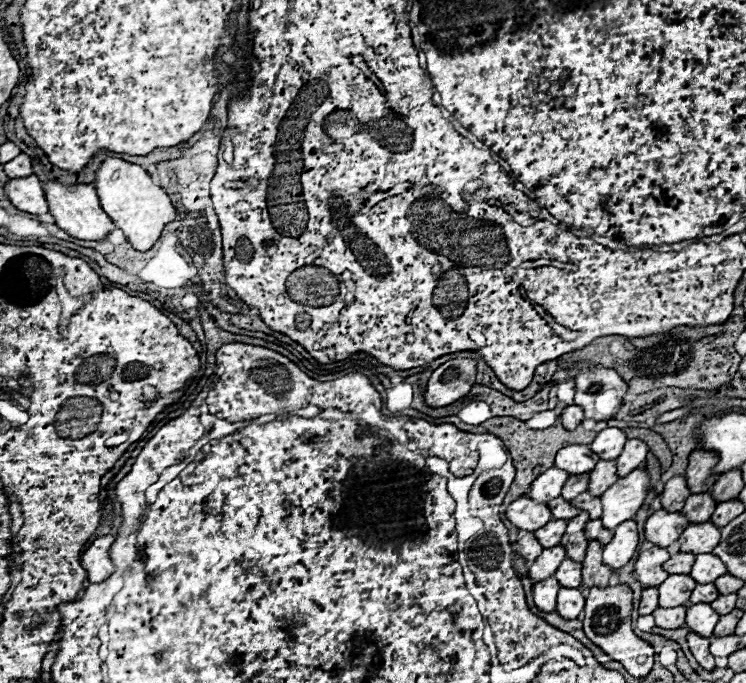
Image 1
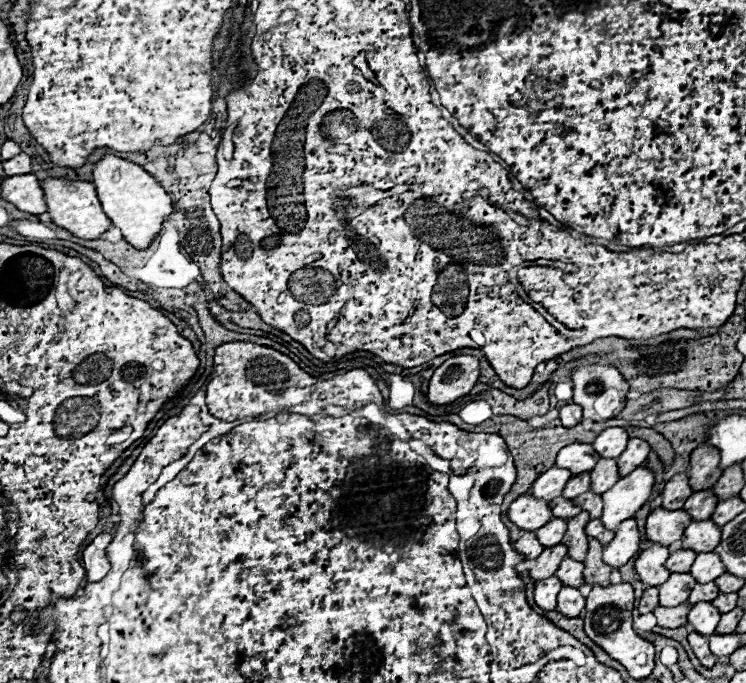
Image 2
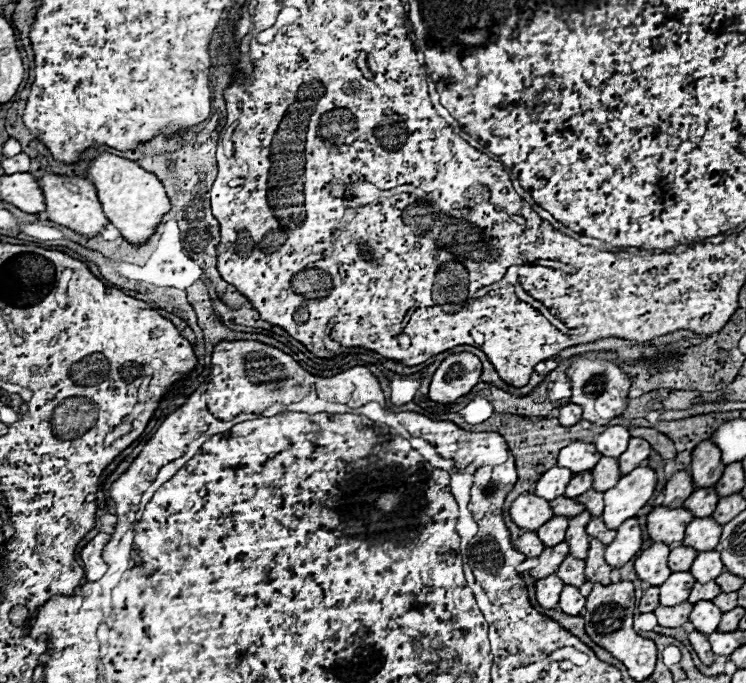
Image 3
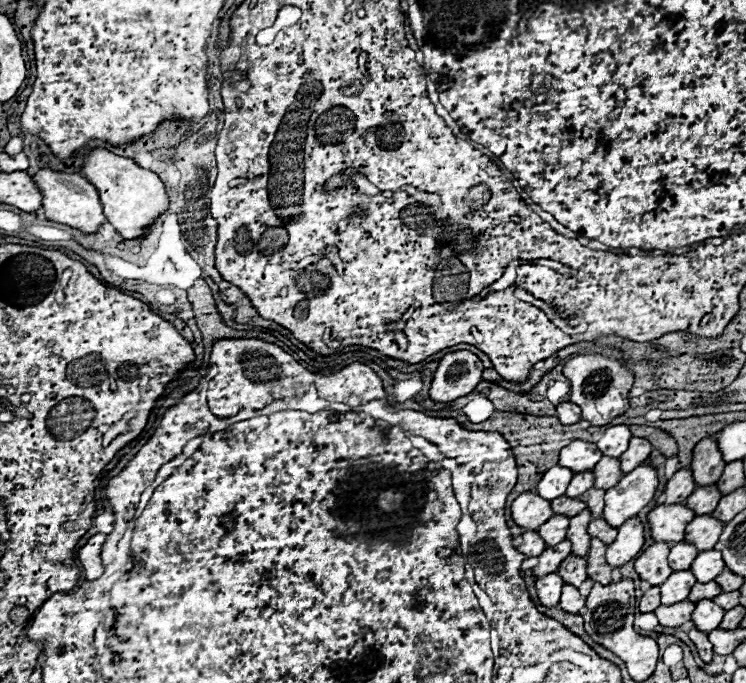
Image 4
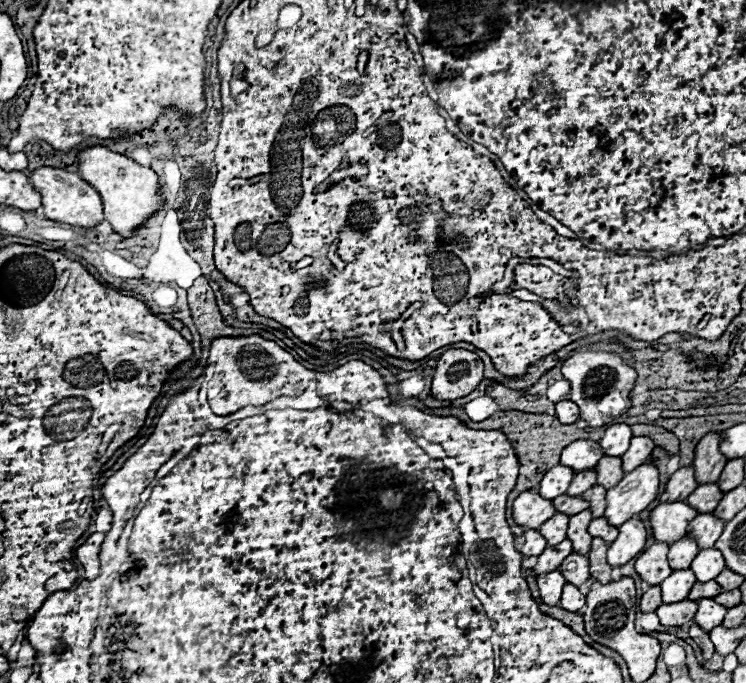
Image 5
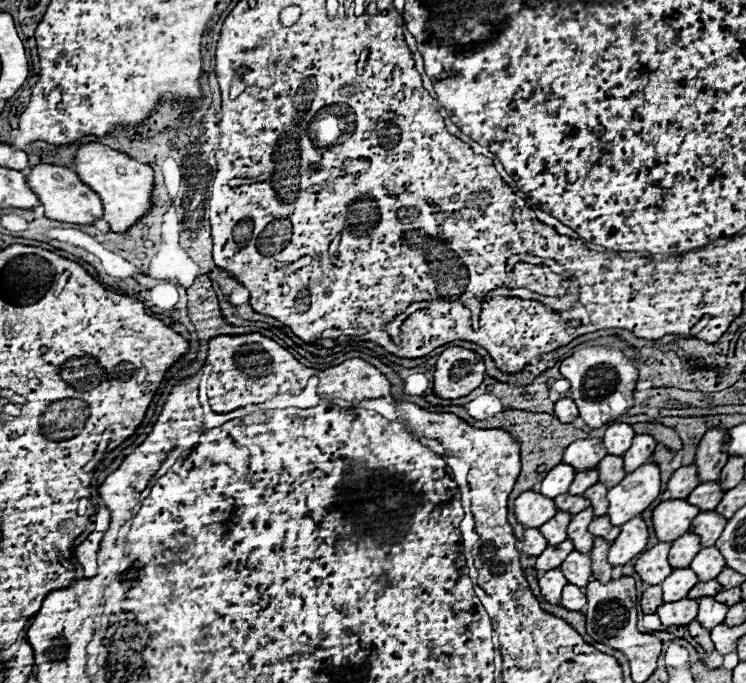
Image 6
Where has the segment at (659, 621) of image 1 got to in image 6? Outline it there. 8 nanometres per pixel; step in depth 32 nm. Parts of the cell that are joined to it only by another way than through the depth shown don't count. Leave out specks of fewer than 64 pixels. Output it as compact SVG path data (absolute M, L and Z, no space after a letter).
M682 598L678 602L664 602L662 606L658 606L656 614L666 626L686 626L698 614L698 600Z

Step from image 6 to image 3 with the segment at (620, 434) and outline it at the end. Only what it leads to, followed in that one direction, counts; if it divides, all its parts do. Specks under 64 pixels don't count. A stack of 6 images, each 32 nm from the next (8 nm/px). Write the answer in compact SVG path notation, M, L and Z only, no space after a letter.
M610 426L596 440L596 448L600 450L602 456L618 458L626 450L628 440L630 440L630 432L626 426Z

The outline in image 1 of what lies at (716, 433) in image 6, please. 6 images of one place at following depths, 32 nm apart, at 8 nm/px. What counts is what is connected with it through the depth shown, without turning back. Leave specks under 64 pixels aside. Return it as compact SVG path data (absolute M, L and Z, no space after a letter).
M696 448L690 454L690 464L686 470L686 482L688 482L688 488L692 490L692 494L706 492L712 488L712 482L716 482L716 478L720 476L714 472L716 462L718 462L718 454L708 452L704 448Z

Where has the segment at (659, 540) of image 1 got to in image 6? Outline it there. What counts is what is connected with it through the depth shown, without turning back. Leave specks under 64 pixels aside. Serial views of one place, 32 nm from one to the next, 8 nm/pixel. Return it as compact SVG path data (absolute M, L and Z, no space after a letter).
M664 500L652 512L652 524L658 540L674 542L684 532L688 532L690 522L700 514L700 510L686 500Z

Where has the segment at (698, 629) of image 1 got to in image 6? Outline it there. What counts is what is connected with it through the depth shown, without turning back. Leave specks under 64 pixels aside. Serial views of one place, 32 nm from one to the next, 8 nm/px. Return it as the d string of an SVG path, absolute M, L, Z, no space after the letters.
M700 598L698 604L700 604L700 610L698 610L696 620L702 622L704 628L712 628L712 626L724 622L726 612L728 612L728 606L716 602L714 598Z

